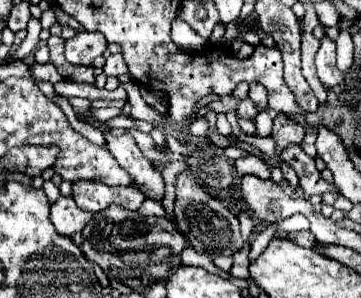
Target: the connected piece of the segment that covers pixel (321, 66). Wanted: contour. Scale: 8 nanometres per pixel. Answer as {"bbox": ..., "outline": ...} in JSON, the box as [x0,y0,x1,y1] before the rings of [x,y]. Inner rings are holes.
{"bbox":[316,35,342,87],"outline":[[[326,35],[320,39],[320,49],[316,53],[316,69],[318,79],[324,87],[332,87],[342,81],[342,73],[336,69],[336,43]]]}

